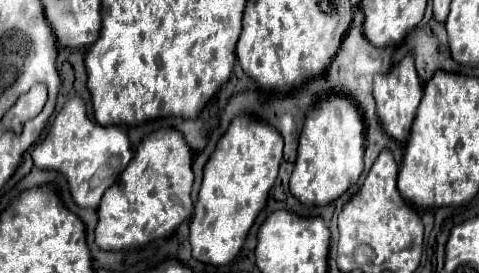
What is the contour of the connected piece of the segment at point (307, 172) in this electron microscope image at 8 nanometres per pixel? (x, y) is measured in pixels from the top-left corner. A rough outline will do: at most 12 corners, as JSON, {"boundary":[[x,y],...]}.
{"boundary":[[339,95],[305,119],[289,177],[323,207],[363,173],[365,127]]}

